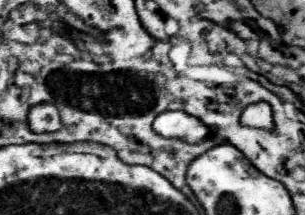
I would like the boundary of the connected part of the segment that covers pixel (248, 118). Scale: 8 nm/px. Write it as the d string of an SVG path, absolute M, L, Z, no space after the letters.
M258 101L258 103L248 105L244 109L240 121L242 121L242 125L248 125L248 127L258 127L258 129L266 129L266 131L274 129L272 107L266 101Z

